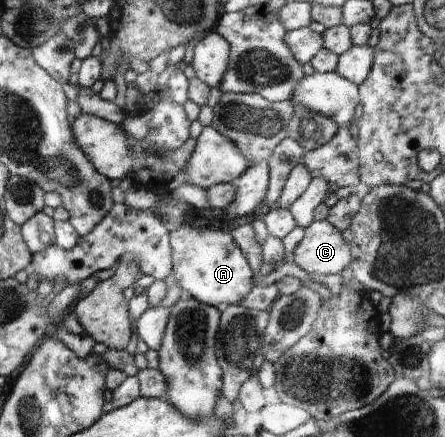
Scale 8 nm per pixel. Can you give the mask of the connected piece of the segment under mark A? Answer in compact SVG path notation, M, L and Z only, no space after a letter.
M185 225L170 232L173 277L185 296L210 306L240 304L251 291L253 268L230 232Z

